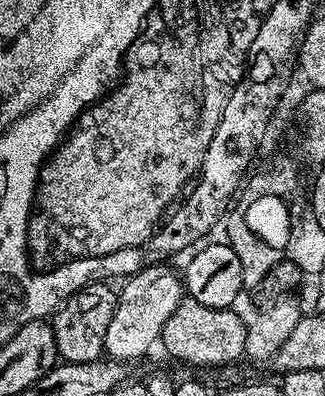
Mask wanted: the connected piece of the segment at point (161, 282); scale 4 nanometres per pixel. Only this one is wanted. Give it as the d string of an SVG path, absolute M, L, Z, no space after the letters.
M168 265L143 267L125 283L128 284L119 288L116 297L114 317L110 317L110 329L106 329L104 355L112 361L140 359L152 346L157 346L166 321L170 321L170 313L178 309L180 300L186 295L181 276L175 275Z

